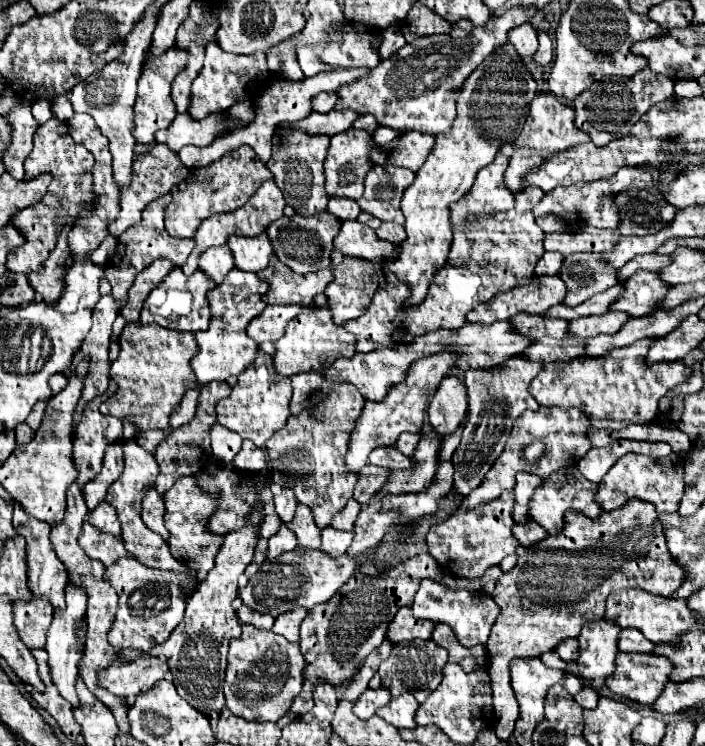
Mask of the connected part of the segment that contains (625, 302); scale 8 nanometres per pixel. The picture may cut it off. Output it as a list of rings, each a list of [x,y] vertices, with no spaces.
[[[640,270],[626,280],[624,296],[612,304],[612,310],[622,310],[630,316],[646,316],[668,294],[668,290],[670,286],[660,278],[658,272]]]

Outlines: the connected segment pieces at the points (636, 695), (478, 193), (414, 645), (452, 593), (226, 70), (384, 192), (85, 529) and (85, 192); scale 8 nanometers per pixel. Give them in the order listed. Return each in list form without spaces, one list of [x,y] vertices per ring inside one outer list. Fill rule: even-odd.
[[[618,652],[616,668],[606,678],[608,688],[622,698],[652,704],[670,682],[672,660],[658,654]]]
[[[498,152],[496,160],[482,168],[476,176],[476,184],[470,188],[468,196],[452,204],[452,224],[464,226],[466,218],[472,214],[498,214],[512,210],[514,196],[504,184],[504,172],[508,168],[508,158]]]
[[[408,640],[408,642],[398,642],[394,644],[392,654],[380,664],[380,676],[382,684],[390,688],[392,696],[400,696],[404,692],[412,692],[416,700],[422,704],[430,692],[438,688],[442,682],[442,668],[448,662],[448,650],[438,646],[434,640]]]
[[[422,580],[412,602],[412,614],[416,618],[426,618],[432,622],[448,624],[454,630],[458,642],[470,648],[476,644],[486,644],[499,614],[499,608],[488,594],[482,594],[482,592],[472,594],[470,590],[448,590],[446,586],[434,580]]]
[[[210,42],[206,46],[204,66],[198,78],[192,82],[192,104],[190,104],[192,118],[200,120],[200,118],[210,116],[212,112],[222,112],[230,108],[234,102],[252,98],[266,78],[268,78],[268,68],[266,68],[264,52],[230,54],[230,52],[224,52],[216,42]]]
[[[376,164],[366,176],[364,196],[358,200],[360,208],[382,222],[404,224],[404,214],[400,210],[400,200],[404,190],[412,184],[414,172],[406,168],[396,168],[392,164]]]
[[[84,522],[84,526],[82,526],[82,534],[78,538],[78,544],[82,546],[82,550],[88,556],[94,556],[100,562],[104,562],[106,568],[112,566],[118,558],[130,556],[130,552],[124,548],[122,538],[100,532],[98,528],[92,528],[88,522]]]
[[[52,118],[52,122],[48,120],[46,124],[42,124],[36,130],[34,148],[32,148],[28,160],[24,162],[26,178],[32,178],[34,174],[50,172],[52,184],[50,184],[44,200],[40,200],[32,208],[20,210],[16,214],[16,220],[12,220],[12,224],[16,228],[20,228],[26,236],[26,244],[22,248],[18,248],[16,252],[12,252],[12,260],[8,260],[8,270],[12,270],[12,272],[22,272],[22,274],[40,272],[48,254],[56,246],[60,230],[68,222],[74,222],[84,210],[94,208],[94,202],[98,200],[98,196],[94,194],[94,188],[92,188],[92,166],[94,166],[92,152],[88,152],[82,144],[76,144],[72,140],[72,136],[68,134],[66,122],[62,122],[62,120],[56,122],[56,120],[58,118]]]

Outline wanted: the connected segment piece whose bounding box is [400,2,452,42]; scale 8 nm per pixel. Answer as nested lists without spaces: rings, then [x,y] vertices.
[[[416,2],[408,12],[406,20],[400,22],[400,32],[404,32],[406,42],[412,42],[420,36],[430,36],[430,34],[448,34],[450,28],[452,28],[450,22],[446,22],[444,18],[440,18],[436,12],[432,12],[420,2]]]

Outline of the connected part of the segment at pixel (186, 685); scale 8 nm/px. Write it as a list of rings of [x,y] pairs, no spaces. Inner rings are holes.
[[[254,504],[252,512],[246,516],[244,528],[232,530],[224,536],[224,544],[216,556],[216,566],[208,572],[206,580],[198,582],[196,590],[188,598],[186,616],[176,626],[176,630],[170,634],[170,638],[150,652],[140,650],[122,650],[120,654],[128,658],[138,656],[158,656],[168,662],[170,672],[174,676],[174,684],[178,694],[192,706],[200,708],[200,712],[212,714],[220,712],[224,708],[224,694],[222,694],[222,680],[226,672],[226,652],[228,642],[242,632],[242,624],[238,620],[236,610],[232,608],[232,602],[238,598],[238,576],[244,572],[248,562],[252,560],[254,546],[258,542],[258,530],[262,520],[262,504]]]

